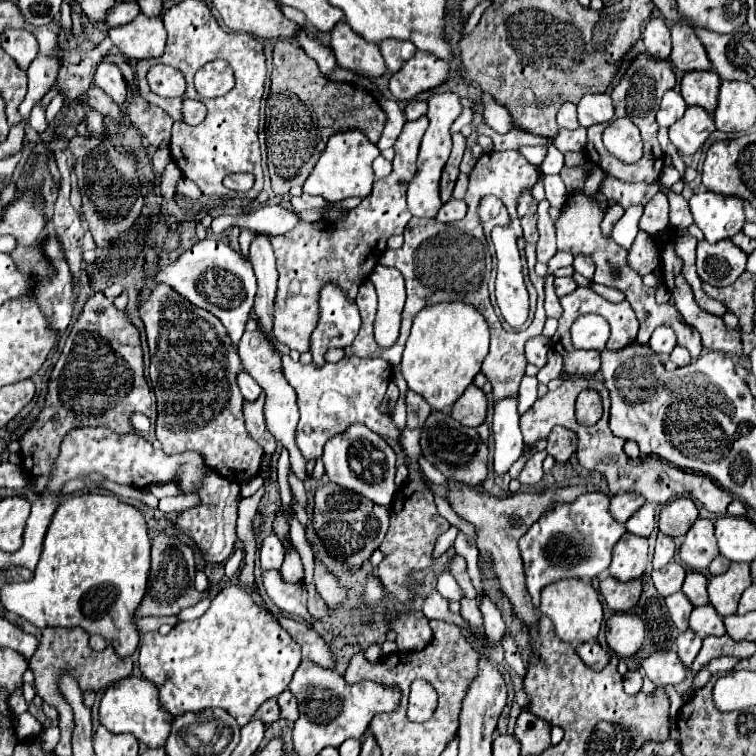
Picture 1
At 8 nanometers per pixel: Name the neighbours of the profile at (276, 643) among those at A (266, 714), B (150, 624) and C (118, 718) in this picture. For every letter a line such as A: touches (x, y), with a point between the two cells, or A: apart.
A: touches (262, 704)
B: touches (149, 631)
C: touches (158, 695)

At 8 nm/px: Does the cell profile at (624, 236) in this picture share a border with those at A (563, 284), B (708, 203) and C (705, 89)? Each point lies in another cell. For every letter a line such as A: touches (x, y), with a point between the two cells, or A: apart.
A: apart
B: apart
C: apart

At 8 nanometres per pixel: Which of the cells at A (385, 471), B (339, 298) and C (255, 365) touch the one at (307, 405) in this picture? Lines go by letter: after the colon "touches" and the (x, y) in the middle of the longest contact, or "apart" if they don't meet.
A: touches (347, 428)
B: touches (318, 365)
C: touches (296, 405)

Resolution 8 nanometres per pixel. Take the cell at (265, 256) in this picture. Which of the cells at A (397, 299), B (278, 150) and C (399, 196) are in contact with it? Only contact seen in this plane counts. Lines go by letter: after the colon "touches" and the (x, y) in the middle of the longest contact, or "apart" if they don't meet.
A: apart
B: apart
C: touches (276, 282)

